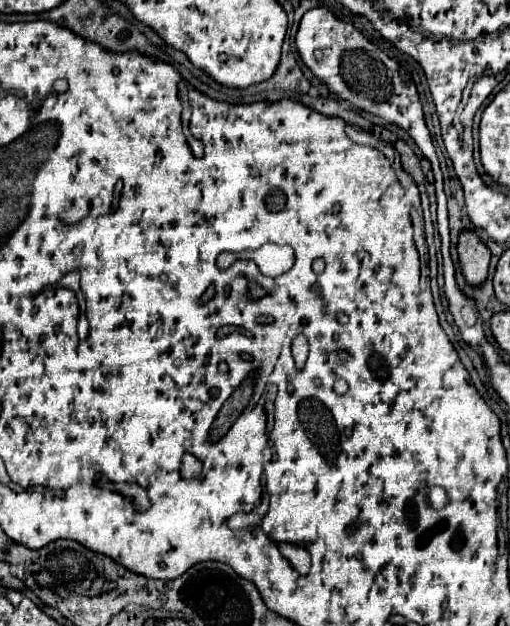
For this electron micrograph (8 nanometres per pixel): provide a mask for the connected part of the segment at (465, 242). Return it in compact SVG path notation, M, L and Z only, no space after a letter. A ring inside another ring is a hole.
M464 233L458 241L458 257L460 257L460 269L472 287L480 287L488 275L488 263L490 263L490 251L486 245L470 235Z

